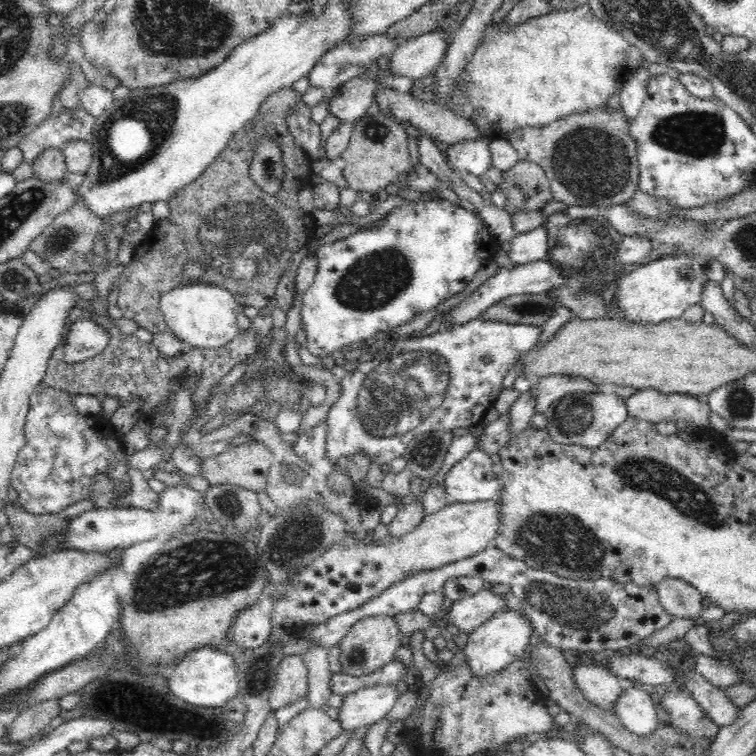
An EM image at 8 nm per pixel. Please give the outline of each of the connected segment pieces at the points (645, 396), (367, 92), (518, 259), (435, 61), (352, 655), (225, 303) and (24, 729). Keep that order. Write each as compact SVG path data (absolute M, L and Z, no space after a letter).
M652 388L639 389L638 392L625 399L627 411L630 416L638 419L654 422L672 422L672 420L686 420L686 422L693 422L696 426L702 429L710 424L708 419L711 410L705 399L682 393L662 394Z
M364 76L342 84L329 100L329 113L341 123L355 124L367 115L379 84L372 79L365 79Z
M544 225L525 233L518 233L510 243L509 257L515 265L547 259L549 248L547 228Z
M436 28L405 42L389 58L392 76L408 76L413 81L430 76L445 58L449 42L446 29Z
M378 614L362 618L356 622L352 630L339 642L340 662L343 672L360 678L372 674L374 670L382 668L395 659L397 650L402 646L398 623L389 614Z
M184 283L162 295L159 310L167 327L182 342L190 347L217 349L228 344L241 332L236 323L238 304L235 296L220 286L212 286L212 284L192 286Z
M58 698L22 708L19 716L7 726L6 741L14 744L28 743L50 724L52 718L58 716L60 710L62 709L58 705Z

